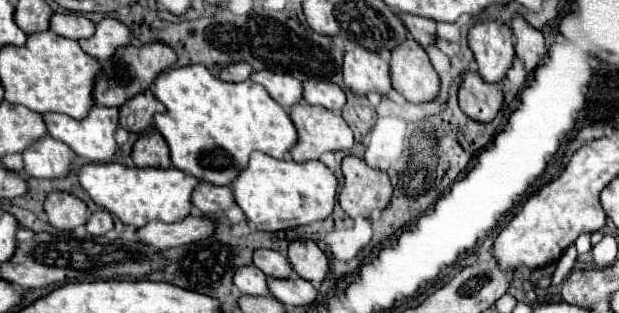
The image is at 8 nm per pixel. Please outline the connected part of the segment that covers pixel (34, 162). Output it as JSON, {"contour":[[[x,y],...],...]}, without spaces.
{"contour":[[[51,136],[41,138],[23,152],[25,172],[35,178],[65,178],[71,172],[73,150]]]}

